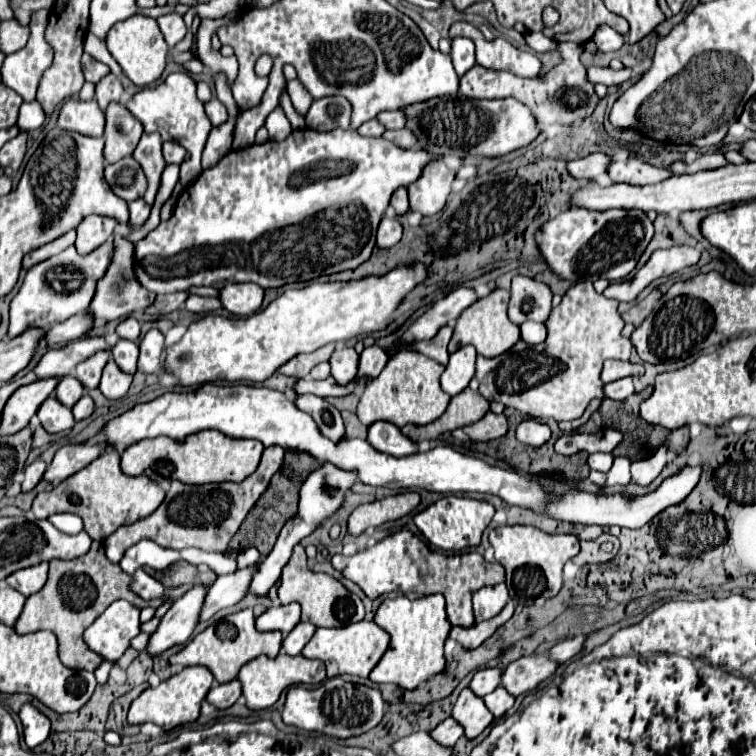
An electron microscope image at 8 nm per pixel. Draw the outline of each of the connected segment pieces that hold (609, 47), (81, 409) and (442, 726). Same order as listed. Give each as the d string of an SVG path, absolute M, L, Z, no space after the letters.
M609 25L597 27L589 41L593 41L599 51L617 51L623 45L623 37L617 35L617 31L613 31Z
M85 393L75 405L73 405L73 417L75 417L75 421L81 421L81 419L85 419L85 417L89 417L91 413L93 413L93 399Z
M445 719L445 721L439 723L429 735L431 735L431 739L435 739L439 745L443 745L443 747L453 747L463 733L461 733L461 727L457 727L457 723L453 723L453 719Z

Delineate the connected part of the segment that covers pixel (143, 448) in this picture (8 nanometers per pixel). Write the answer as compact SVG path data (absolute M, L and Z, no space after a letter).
M199 431L187 435L185 441L171 437L141 439L121 453L121 471L125 475L147 475L151 481L181 481L187 485L203 485L217 481L243 481L249 477L261 459L263 445L251 439L231 439L221 431Z

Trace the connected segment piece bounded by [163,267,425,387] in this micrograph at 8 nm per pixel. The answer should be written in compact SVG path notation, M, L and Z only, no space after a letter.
M397 267L379 277L347 282L315 281L309 287L289 289L269 303L267 315L265 311L257 311L249 317L205 315L189 325L179 343L165 347L163 367L181 387L213 381L261 383L299 353L313 353L327 343L383 331L391 323L391 315L403 297L421 279L425 279L421 267L417 267L417 271Z

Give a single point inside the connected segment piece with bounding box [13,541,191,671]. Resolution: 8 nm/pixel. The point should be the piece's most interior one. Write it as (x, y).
(77, 590)

